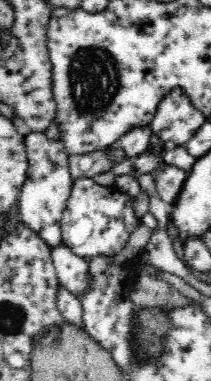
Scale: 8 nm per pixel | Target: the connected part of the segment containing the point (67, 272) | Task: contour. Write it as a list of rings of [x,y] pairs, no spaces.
[[[66,245],[51,249],[53,265],[58,275],[60,287],[70,291],[77,299],[89,293],[93,276],[89,270],[89,260],[75,255]]]

